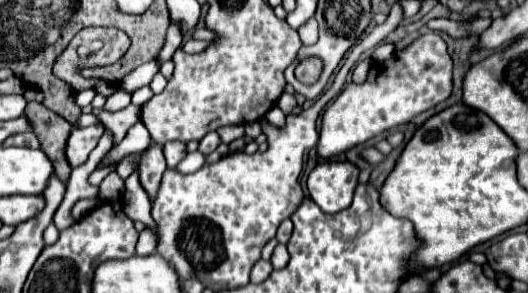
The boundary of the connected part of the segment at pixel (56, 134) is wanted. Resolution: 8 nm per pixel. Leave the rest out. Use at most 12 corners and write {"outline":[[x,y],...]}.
{"outline":[[35,101],[27,103],[41,149],[67,185],[65,147],[73,125]]}

